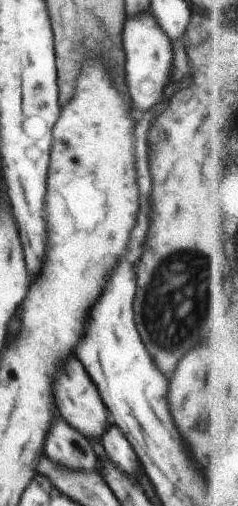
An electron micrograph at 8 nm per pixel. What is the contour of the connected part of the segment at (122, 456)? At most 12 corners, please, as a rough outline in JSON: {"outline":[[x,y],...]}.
{"outline":[[109,426],[101,436],[107,456],[127,474],[139,460],[123,432]]}

